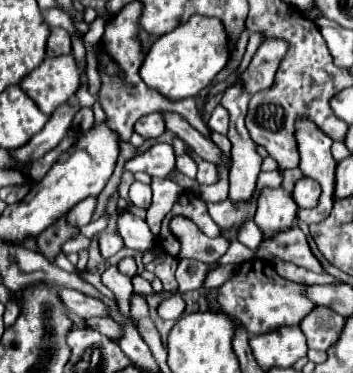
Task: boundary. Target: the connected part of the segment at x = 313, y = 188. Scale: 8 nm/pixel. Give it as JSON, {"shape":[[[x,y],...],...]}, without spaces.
{"shape":[[[302,177],[292,191],[298,207],[316,207],[318,205],[318,197],[320,197],[320,185],[316,181],[312,181],[310,177]]]}

